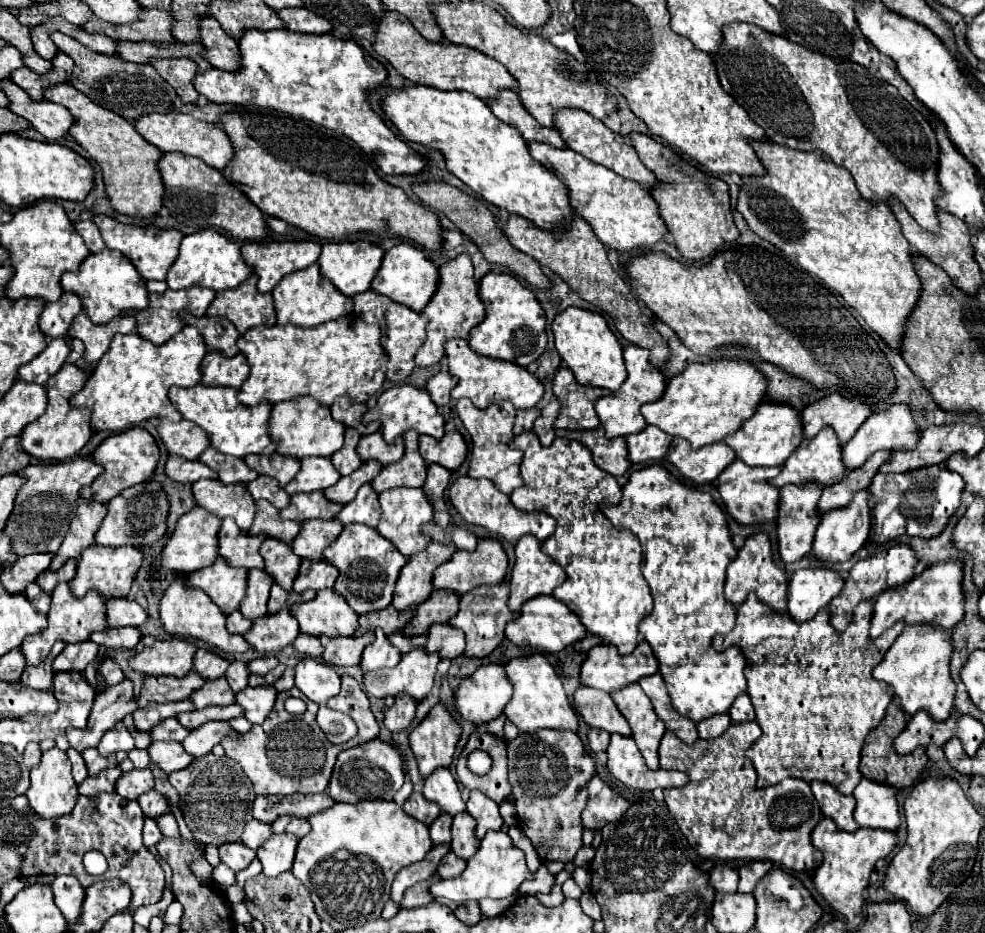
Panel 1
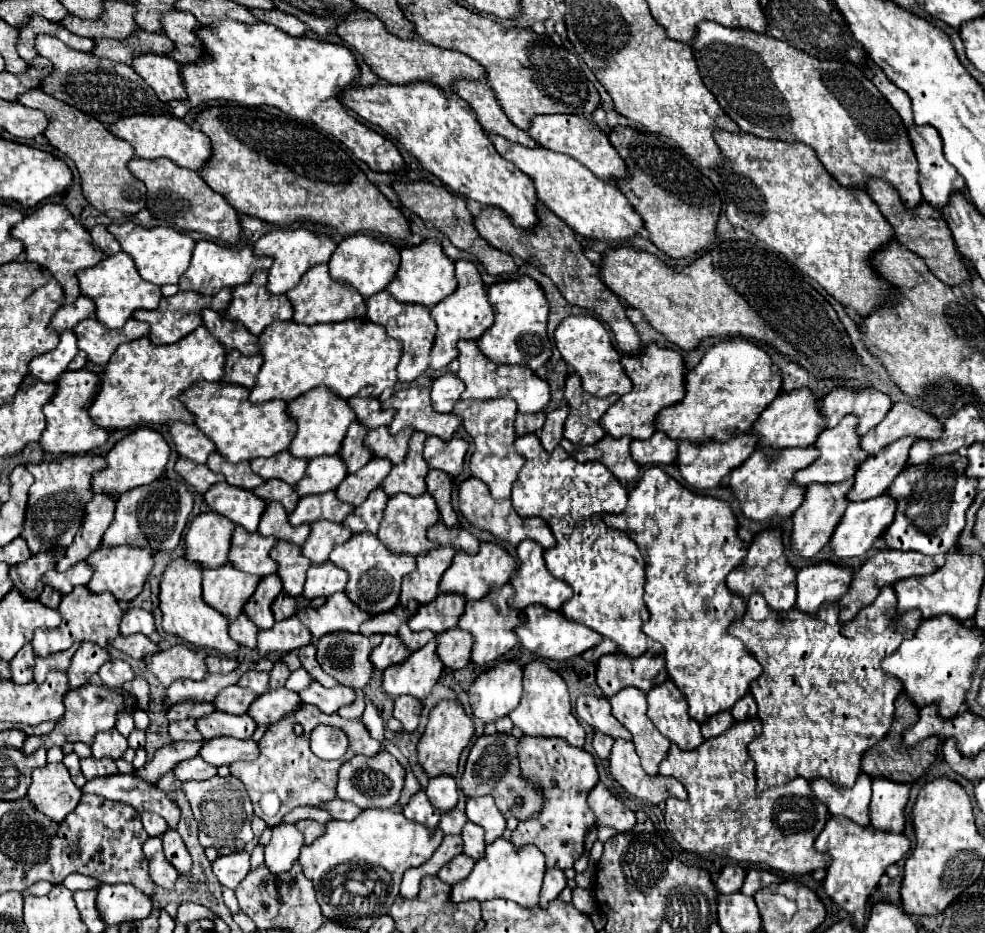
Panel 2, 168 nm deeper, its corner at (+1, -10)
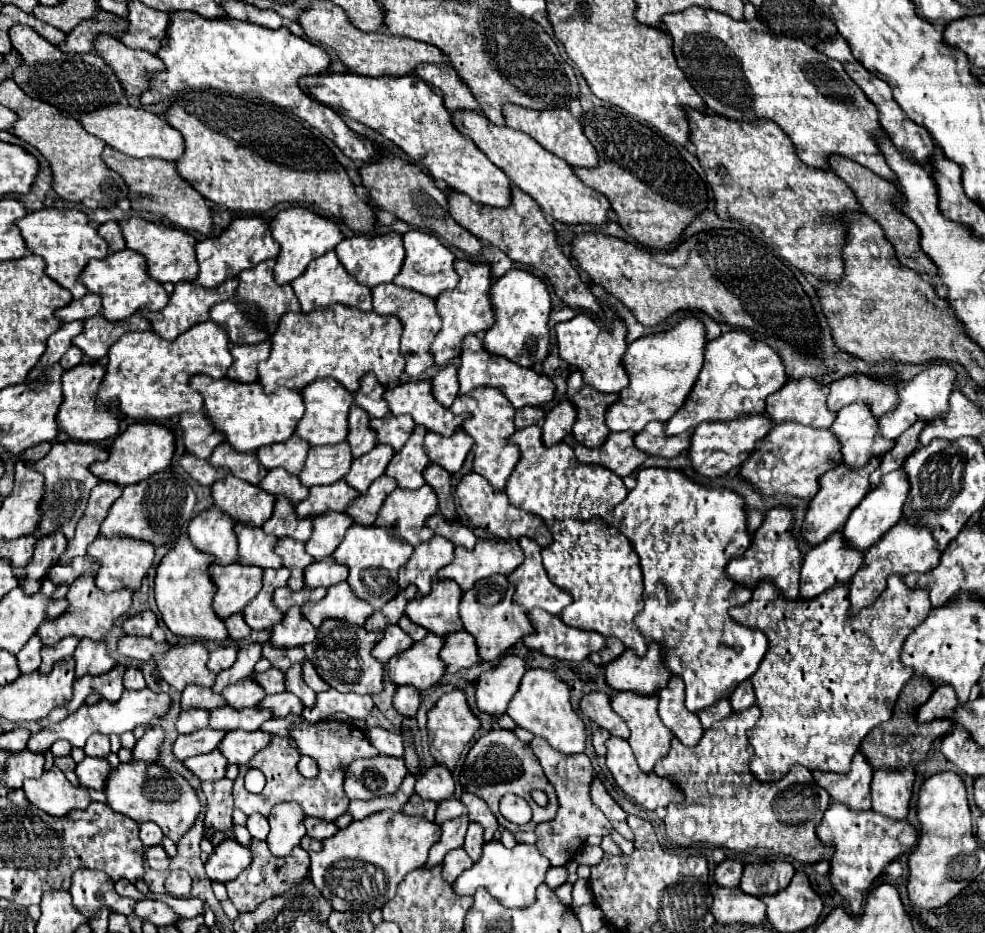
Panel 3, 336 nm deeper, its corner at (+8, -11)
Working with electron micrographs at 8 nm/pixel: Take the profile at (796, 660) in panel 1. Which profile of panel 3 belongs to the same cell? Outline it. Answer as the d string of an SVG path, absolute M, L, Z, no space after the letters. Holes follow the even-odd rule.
M893 574L887 580L887 590L875 604L859 610L857 616L849 612L849 606L847 582L823 592L823 596L815 596L815 600L787 600L771 580L761 580L753 590L751 602L731 610L731 616L739 624L759 628L769 638L767 656L761 660L753 680L761 718L747 732L755 748L751 770L759 780L779 780L793 764L803 764L813 770L849 772L853 754L859 750L867 732L893 716L899 692L913 676L913 670L901 664L901 648L915 626L927 618L931 610L929 592L925 588L911 590L899 574Z

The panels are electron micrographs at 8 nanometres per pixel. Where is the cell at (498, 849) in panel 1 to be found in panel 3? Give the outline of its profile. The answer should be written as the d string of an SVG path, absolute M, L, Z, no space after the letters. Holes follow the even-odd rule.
M491 840L483 846L483 856L479 862L473 864L467 872L455 880L453 888L457 894L475 894L477 888L487 888L503 906L521 908L535 902L535 890L543 884L547 870L551 868L549 860L541 856L535 844L517 844L513 850L507 850L499 840Z

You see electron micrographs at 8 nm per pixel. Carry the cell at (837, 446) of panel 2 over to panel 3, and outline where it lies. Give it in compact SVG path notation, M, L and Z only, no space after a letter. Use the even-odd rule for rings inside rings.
M865 400L841 408L831 430L837 432L843 446L841 464L851 468L861 468L869 462L869 458L883 456L893 448L893 440L887 440L879 434L877 416L871 414L871 408Z

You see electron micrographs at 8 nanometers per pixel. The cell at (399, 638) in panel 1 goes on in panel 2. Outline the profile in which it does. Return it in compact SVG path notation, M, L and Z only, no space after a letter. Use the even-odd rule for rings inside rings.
M404 623L404 625L400 627L400 631L398 631L398 637L400 637L402 643L406 645L406 649L408 649L410 653L414 653L414 651L418 651L420 647L424 647L428 641L432 641L432 639L434 639L434 633L432 633L432 631L414 633L414 631L410 631L410 627Z

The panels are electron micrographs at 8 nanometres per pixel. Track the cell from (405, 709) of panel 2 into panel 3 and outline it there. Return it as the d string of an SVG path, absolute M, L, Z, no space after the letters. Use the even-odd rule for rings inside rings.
M399 686L393 698L393 704L401 716L415 716L421 704L421 694L413 686Z

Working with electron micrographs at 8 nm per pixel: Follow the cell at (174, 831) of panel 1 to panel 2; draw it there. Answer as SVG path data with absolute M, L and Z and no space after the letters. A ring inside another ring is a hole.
M168 829L162 835L162 841L164 841L164 855L166 855L166 859L176 867L178 873L188 873L190 867L192 867L192 859L190 859L190 853L186 851L186 845L182 843L178 831Z

